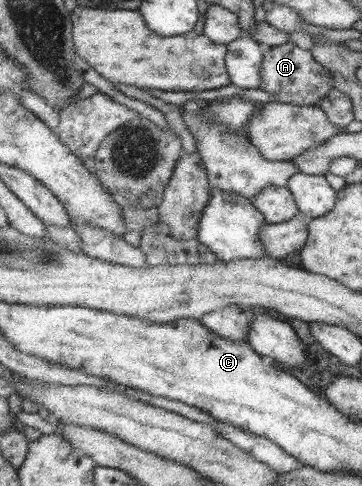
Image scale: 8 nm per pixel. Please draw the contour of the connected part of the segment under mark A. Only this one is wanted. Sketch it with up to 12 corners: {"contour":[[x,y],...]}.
{"contour":[[290,41],[265,48],[261,90],[320,106],[332,74]]}

